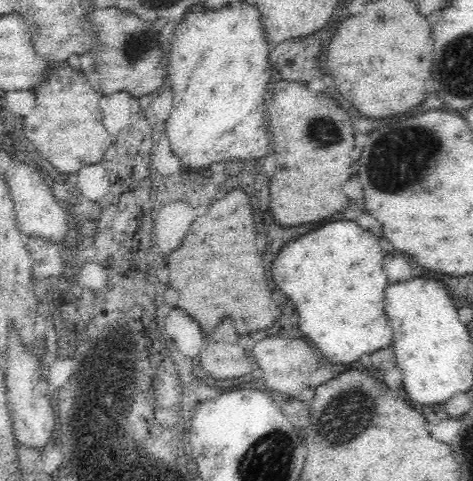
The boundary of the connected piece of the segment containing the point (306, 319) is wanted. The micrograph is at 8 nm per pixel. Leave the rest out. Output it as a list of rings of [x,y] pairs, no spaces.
[[[338,220],[326,222],[320,228],[288,242],[272,262],[272,276],[278,288],[296,306],[296,312],[300,316],[300,330],[334,364],[354,362],[362,354],[371,354],[392,344],[393,330],[387,320],[385,302],[380,302],[384,300],[384,290],[388,286],[388,278],[382,270],[384,252],[380,252],[382,246],[378,238],[372,236],[372,232],[360,228],[352,220]]]

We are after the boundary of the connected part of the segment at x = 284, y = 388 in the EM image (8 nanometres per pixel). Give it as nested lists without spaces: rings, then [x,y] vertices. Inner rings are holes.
[[[270,336],[266,340],[260,340],[254,348],[252,348],[260,368],[264,370],[264,382],[270,390],[278,390],[282,394],[288,396],[296,396],[300,394],[304,388],[309,386],[309,378],[311,372],[318,368],[318,358],[316,352],[312,350],[312,346],[308,346],[308,342],[304,340],[284,340],[280,336]]]

